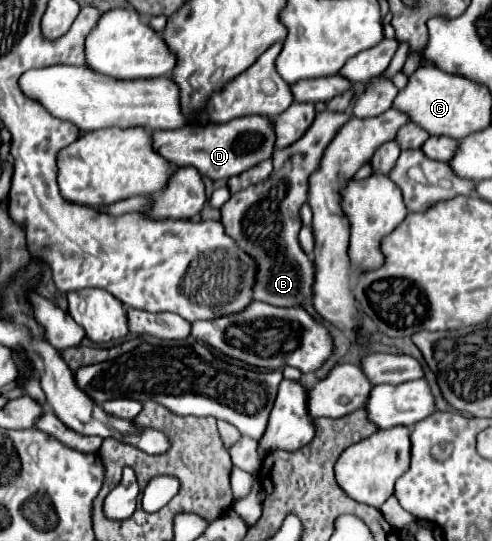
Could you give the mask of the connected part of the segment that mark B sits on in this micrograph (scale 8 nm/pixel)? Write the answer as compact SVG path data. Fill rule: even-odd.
M316 113L314 125L292 145L276 149L274 171L270 177L254 187L238 191L222 207L222 223L226 233L236 239L238 247L250 253L258 263L258 281L254 287L254 299L276 307L296 307L312 297L314 263L306 257L298 243L300 207L306 203L308 173L320 163L326 145L336 131L350 119L350 113Z

